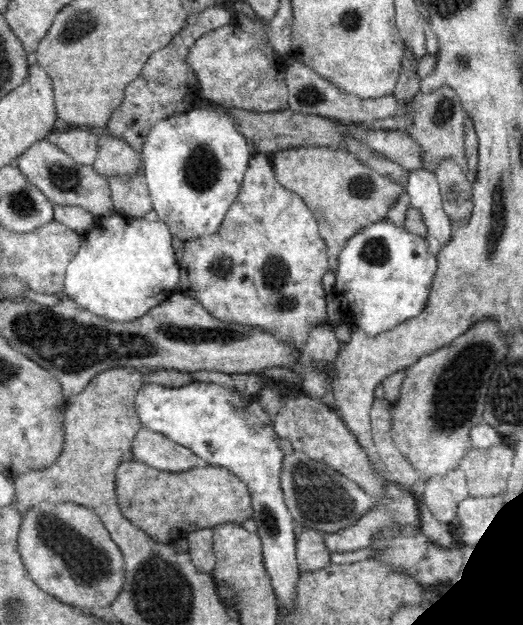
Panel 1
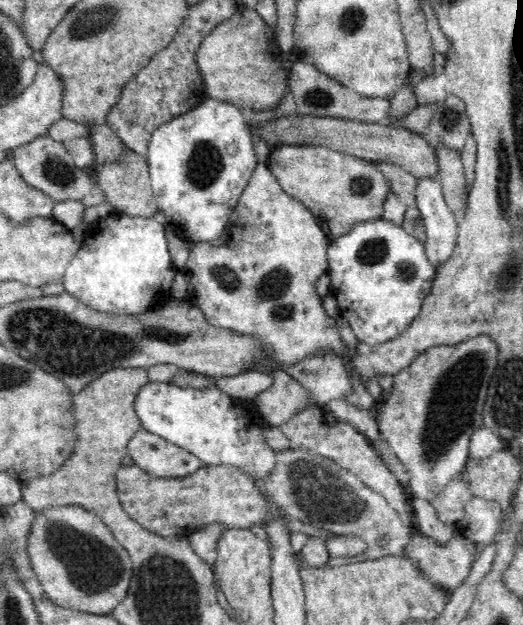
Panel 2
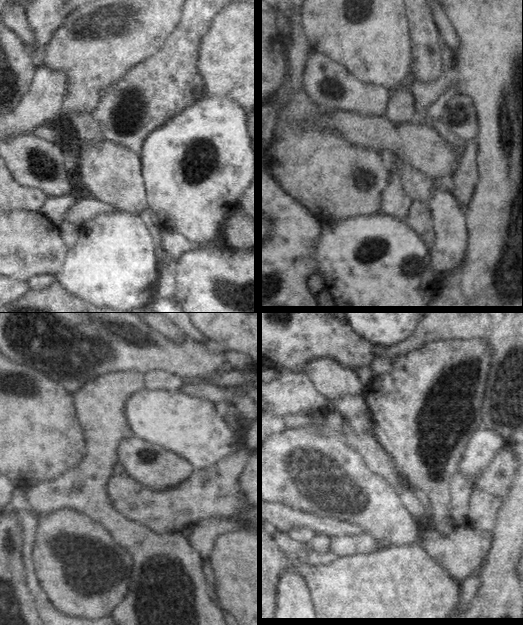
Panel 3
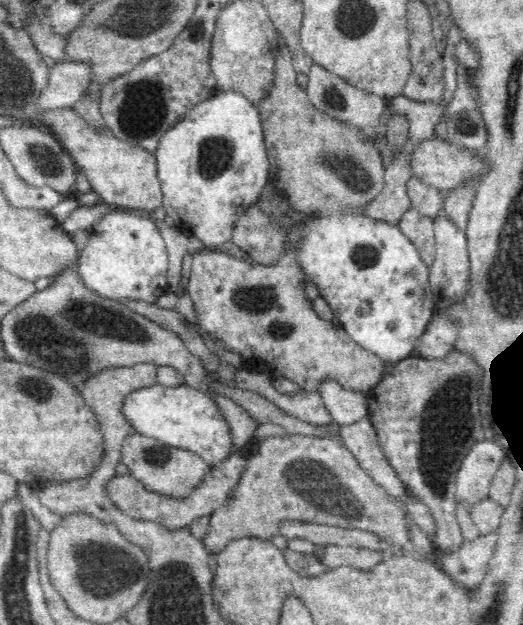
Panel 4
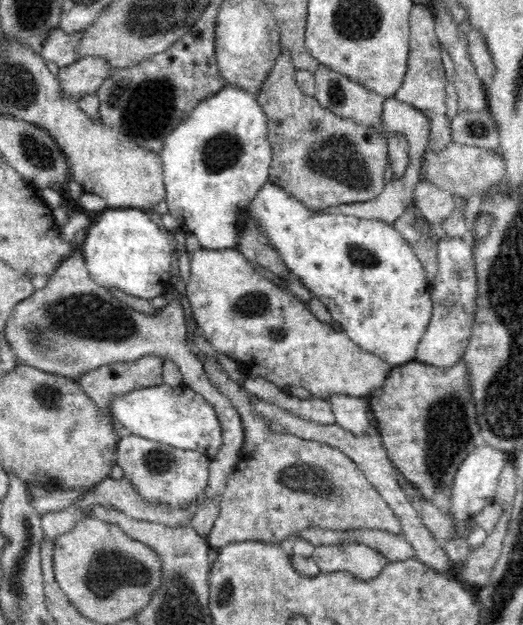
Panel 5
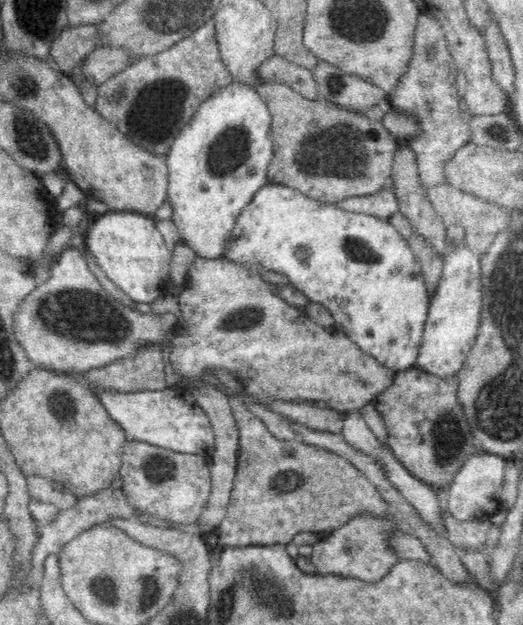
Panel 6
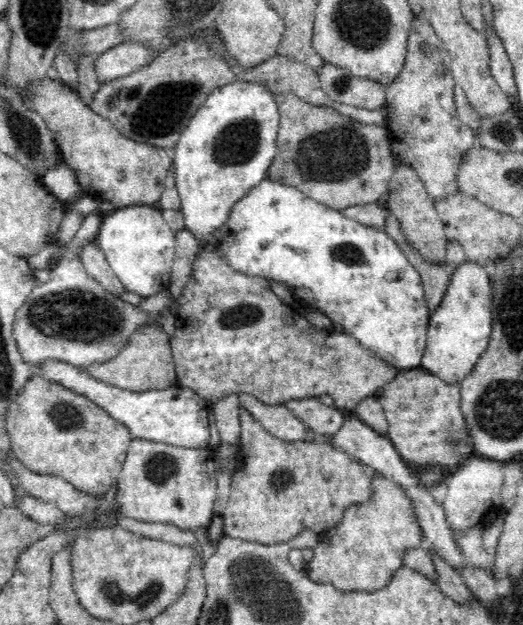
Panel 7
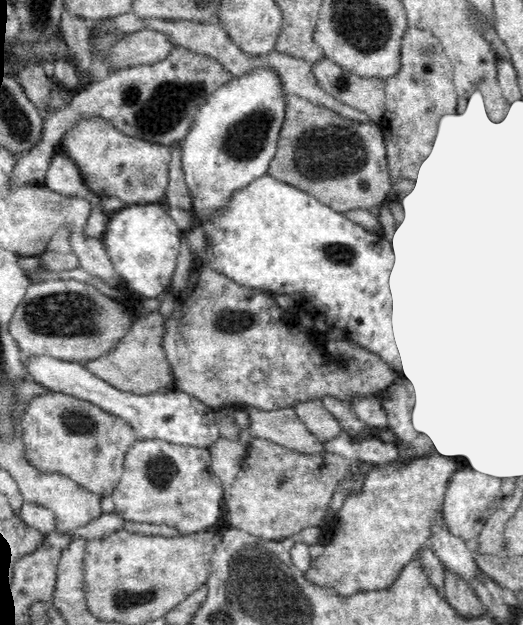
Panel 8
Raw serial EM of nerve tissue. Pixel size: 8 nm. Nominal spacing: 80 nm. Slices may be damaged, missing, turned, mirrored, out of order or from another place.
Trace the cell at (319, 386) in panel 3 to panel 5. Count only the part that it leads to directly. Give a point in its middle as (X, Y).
(353, 414)

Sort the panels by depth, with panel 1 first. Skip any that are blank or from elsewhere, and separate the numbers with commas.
1, 2, 3, 4, 5, 6, 7, 8

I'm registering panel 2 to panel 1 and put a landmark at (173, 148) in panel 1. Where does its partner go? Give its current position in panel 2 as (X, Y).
(173, 148)

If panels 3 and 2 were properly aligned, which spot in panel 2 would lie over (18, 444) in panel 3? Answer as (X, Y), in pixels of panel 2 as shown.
(22, 442)

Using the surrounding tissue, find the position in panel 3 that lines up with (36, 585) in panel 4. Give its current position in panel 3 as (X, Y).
(29, 585)

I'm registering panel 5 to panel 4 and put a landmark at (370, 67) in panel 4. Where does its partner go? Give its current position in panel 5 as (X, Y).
(370, 67)

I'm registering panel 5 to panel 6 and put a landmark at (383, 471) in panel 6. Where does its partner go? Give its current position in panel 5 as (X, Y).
(381, 470)

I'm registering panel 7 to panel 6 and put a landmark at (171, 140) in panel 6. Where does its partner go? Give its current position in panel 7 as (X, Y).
(171, 135)

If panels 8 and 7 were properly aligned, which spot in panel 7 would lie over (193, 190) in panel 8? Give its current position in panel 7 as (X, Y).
(190, 190)

